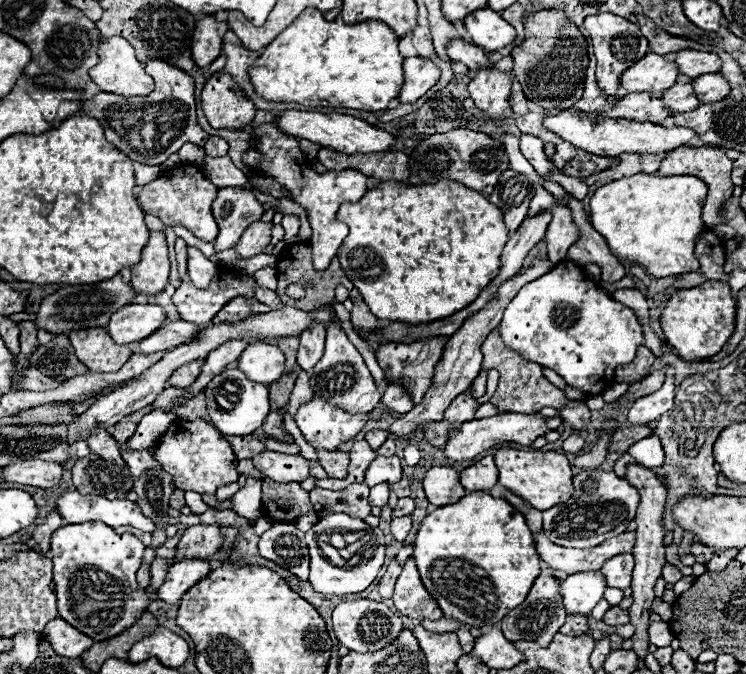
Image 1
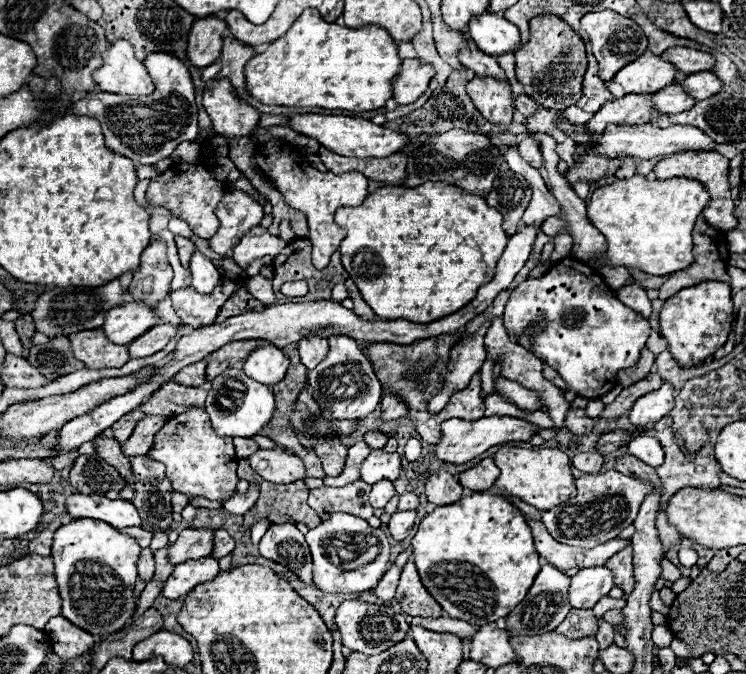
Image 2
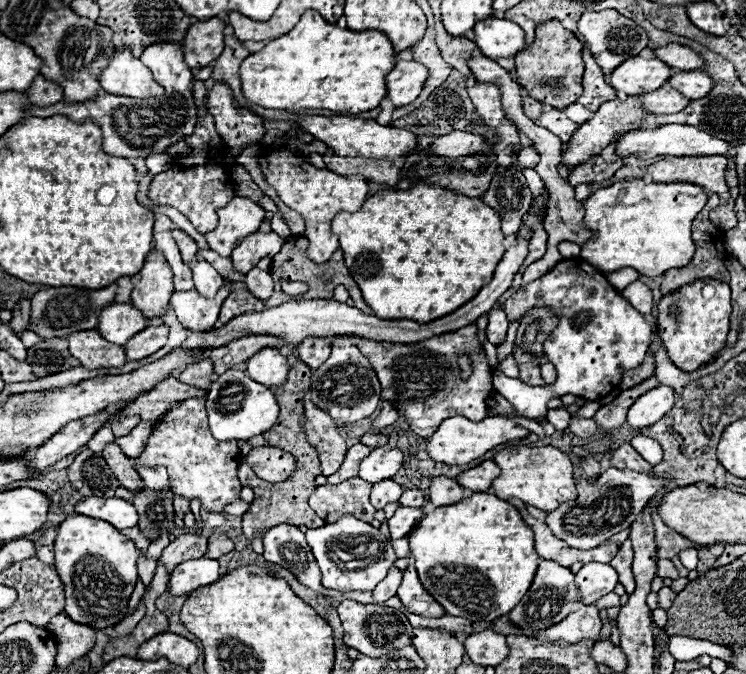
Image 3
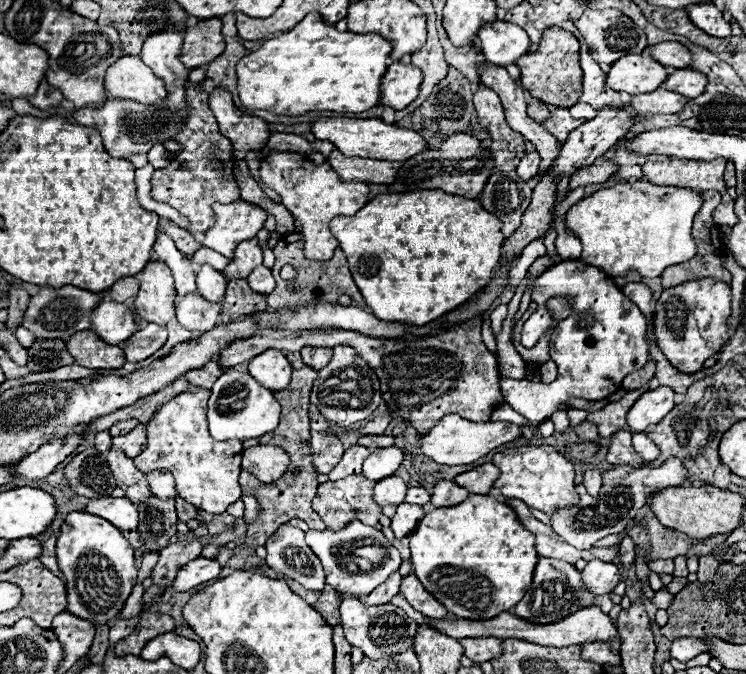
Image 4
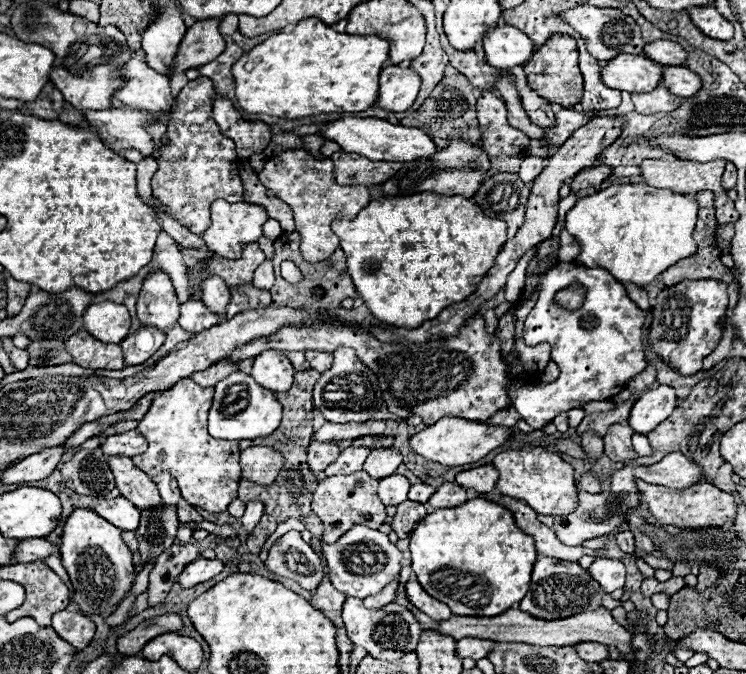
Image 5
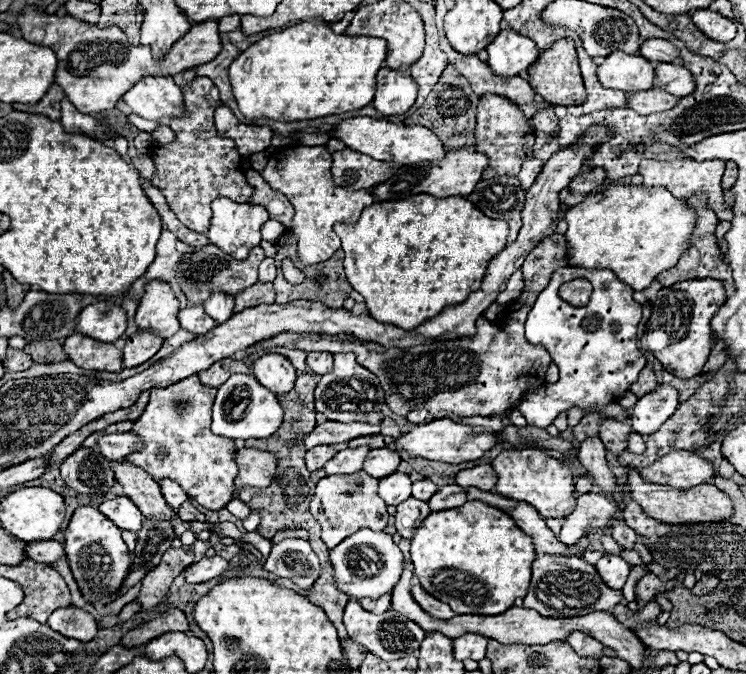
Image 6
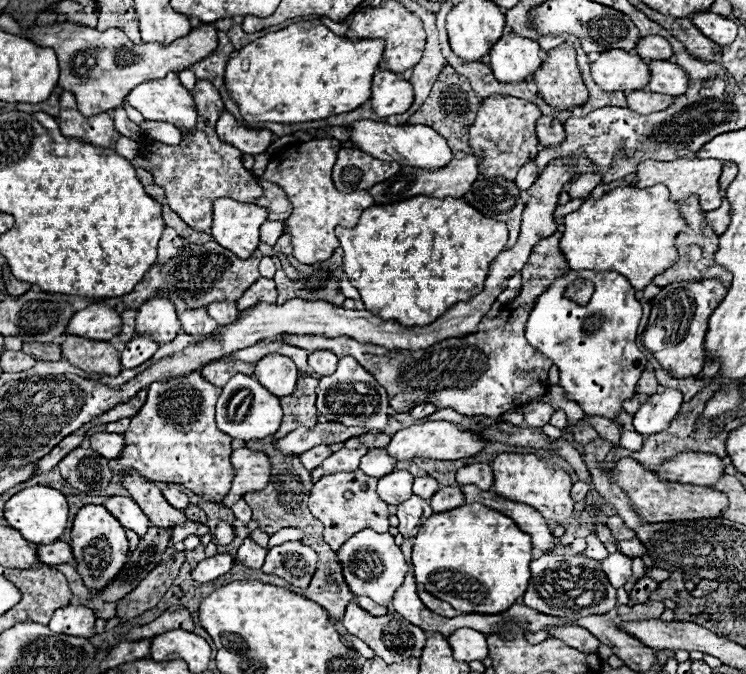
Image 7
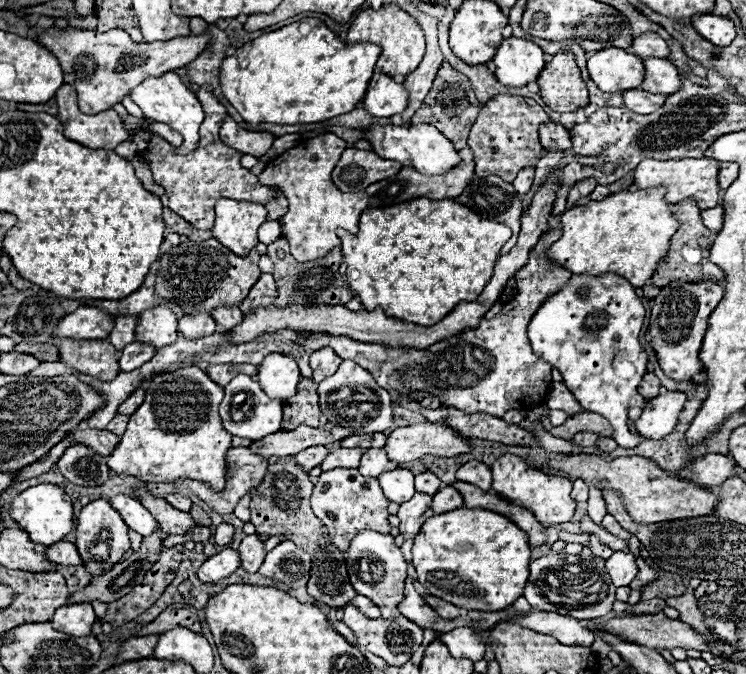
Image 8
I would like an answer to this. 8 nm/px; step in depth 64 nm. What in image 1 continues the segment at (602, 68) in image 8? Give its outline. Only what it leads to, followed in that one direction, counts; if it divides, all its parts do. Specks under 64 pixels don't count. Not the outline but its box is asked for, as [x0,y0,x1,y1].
[622,52,678,96]

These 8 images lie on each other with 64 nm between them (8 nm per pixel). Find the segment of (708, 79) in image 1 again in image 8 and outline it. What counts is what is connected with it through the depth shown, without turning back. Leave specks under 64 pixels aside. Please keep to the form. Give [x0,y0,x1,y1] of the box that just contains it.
[642,58,680,94]

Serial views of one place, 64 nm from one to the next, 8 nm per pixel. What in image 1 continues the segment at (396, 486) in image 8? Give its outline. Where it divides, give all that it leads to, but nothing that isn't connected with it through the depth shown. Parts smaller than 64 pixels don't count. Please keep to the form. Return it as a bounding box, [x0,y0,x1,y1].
[368,484,388,506]

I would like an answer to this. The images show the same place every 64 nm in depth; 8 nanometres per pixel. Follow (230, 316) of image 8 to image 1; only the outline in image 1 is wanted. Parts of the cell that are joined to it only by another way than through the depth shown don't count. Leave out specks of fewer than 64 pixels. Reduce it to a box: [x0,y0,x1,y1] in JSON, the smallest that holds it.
[188,246,216,288]

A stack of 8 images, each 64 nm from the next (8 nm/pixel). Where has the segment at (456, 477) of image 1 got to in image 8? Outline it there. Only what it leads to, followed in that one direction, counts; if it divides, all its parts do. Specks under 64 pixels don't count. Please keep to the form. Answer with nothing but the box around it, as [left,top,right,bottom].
[432,486,464,514]

